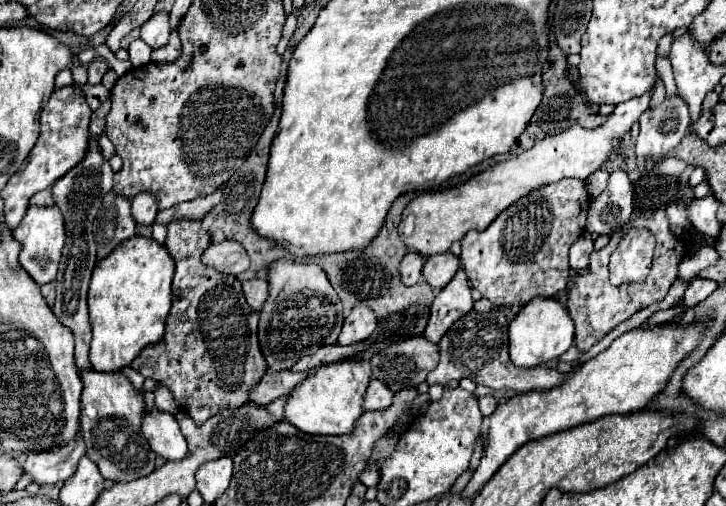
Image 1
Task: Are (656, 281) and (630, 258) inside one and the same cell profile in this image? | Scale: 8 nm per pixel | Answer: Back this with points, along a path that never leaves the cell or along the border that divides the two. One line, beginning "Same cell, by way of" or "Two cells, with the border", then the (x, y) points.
Two cells, with the border (617, 246), (617, 249), (610, 257), (608, 267), (610, 281), (617, 286), (644, 282), (650, 274), (652, 264), (653, 249), (656, 243), (653, 235)

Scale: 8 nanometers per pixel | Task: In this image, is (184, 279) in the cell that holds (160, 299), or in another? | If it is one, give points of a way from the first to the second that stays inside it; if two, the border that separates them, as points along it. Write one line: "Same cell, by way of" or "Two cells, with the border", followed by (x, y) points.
Two cells, with the border (142, 351), (147, 346), (160, 342), (165, 337), (167, 318), (173, 305), (172, 279), (175, 273), (175, 261), (171, 258), (164, 245)

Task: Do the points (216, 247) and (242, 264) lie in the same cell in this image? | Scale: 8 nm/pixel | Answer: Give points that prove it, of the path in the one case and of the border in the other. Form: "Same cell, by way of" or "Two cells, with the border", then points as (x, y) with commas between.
Same cell, by way of (241, 251)

